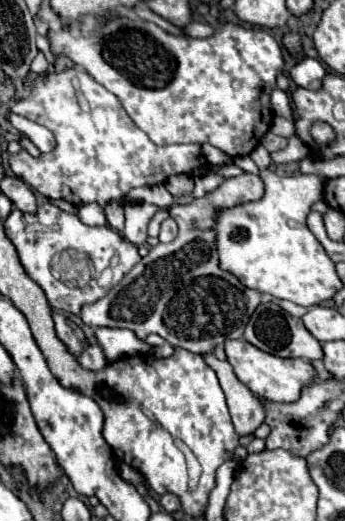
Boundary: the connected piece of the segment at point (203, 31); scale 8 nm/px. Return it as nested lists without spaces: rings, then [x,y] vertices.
[[[192,21],[186,28],[185,33],[193,38],[205,38],[212,36],[214,33],[213,28],[208,24]]]

